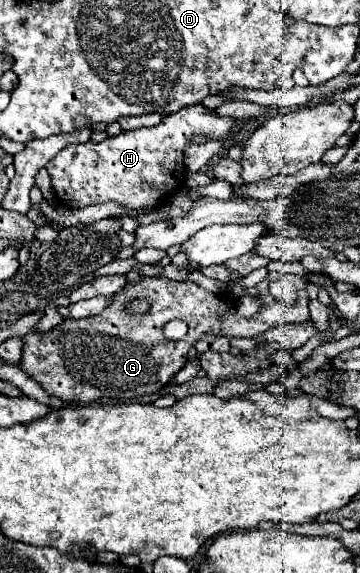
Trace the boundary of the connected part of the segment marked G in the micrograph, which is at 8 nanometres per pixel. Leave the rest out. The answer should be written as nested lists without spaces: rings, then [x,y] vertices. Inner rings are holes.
[[[273,271],[255,287],[243,287],[245,295],[259,297],[263,303],[257,315],[245,319],[237,315],[233,297],[225,297],[223,301],[223,297],[205,291],[191,281],[179,283],[165,277],[139,277],[137,283],[125,283],[125,287],[115,293],[111,309],[97,315],[97,325],[91,323],[91,319],[63,321],[47,335],[37,335],[35,329],[25,335],[21,369],[25,369],[25,373],[43,385],[43,389],[49,389],[53,397],[77,397],[79,401],[95,401],[97,397],[115,399],[117,393],[119,399],[157,393],[157,389],[163,389],[175,377],[175,373],[185,367],[187,353],[207,333],[223,337],[257,337],[281,323],[311,321],[305,283],[307,281],[299,275],[283,275]],[[281,277],[289,279],[299,291],[299,299],[293,307],[281,305],[271,295],[269,285]],[[131,297],[149,297],[153,301],[149,313],[141,317],[125,313],[125,303]],[[173,319],[181,319],[189,325],[189,331],[181,341],[171,341],[163,335],[163,325]]]

